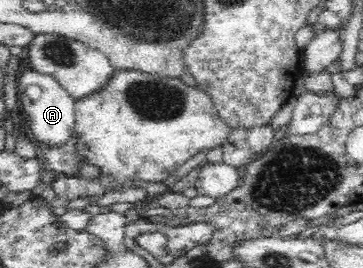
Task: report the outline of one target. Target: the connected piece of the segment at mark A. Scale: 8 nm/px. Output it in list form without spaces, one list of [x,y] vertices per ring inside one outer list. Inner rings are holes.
[[[30,69],[22,73],[19,79],[17,79],[16,84],[21,99],[18,115],[28,120],[26,126],[31,139],[40,143],[62,145],[75,129],[76,101],[72,99],[72,96],[60,85],[60,82],[58,82],[54,76],[48,73],[42,73],[38,70]],[[30,85],[40,89],[40,95],[38,95],[35,100],[23,93]]]

